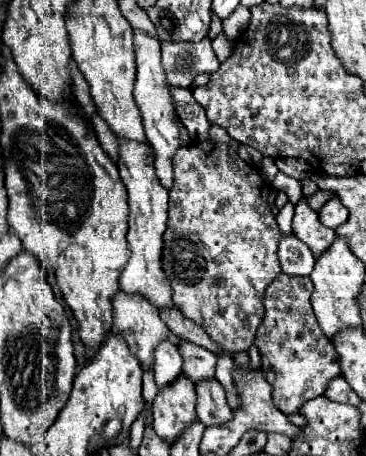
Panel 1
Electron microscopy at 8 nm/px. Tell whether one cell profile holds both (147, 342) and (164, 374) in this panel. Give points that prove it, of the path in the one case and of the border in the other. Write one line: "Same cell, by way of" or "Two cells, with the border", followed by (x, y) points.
Two cells, with the border (152, 370), (154, 364), (154, 351), (155, 348), (158, 348), (158, 345), (160, 343), (163, 343), (165, 340), (168, 340), (178, 347)

